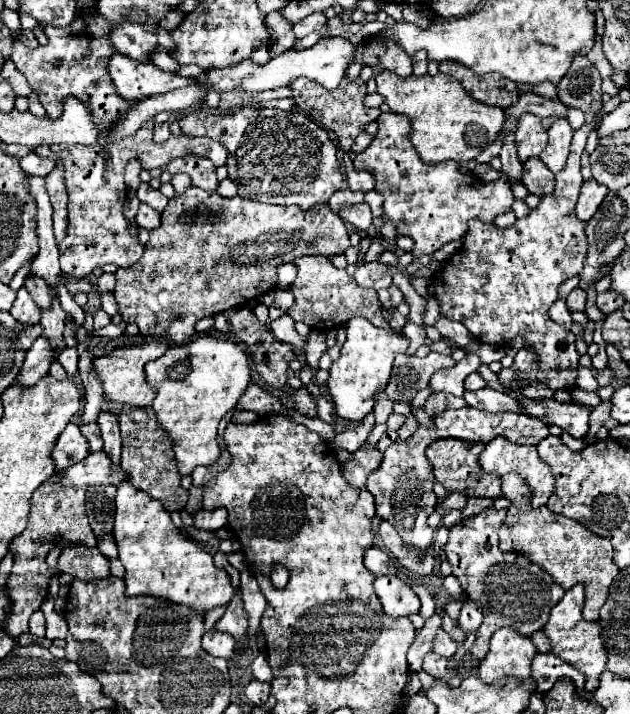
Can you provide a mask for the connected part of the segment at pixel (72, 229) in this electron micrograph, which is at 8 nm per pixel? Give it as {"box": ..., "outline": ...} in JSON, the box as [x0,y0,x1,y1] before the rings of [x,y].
{"box":[50,123,226,279],"outline":[[[146,123],[140,127],[138,133],[118,143],[50,147],[64,163],[64,183],[68,193],[68,229],[66,239],[60,243],[58,249],[62,273],[66,273],[68,277],[84,279],[92,273],[94,267],[104,263],[118,263],[118,267],[130,267],[142,257],[144,247],[140,245],[138,237],[130,233],[130,221],[124,217],[122,211],[122,205],[127,198],[124,171],[130,159],[138,159],[145,170],[166,167],[170,161],[186,157],[190,153],[208,157],[216,167],[226,163],[226,149],[218,141],[206,137],[190,139],[188,135],[180,133],[158,145],[152,141],[152,129],[154,123]]]}

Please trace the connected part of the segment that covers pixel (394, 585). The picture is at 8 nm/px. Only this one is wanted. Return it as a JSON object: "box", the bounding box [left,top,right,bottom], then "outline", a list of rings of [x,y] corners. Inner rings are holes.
{"box":[374,575,420,617],"outline":[[[380,575],[374,581],[376,595],[390,617],[412,615],[420,611],[418,595],[394,575]]]}

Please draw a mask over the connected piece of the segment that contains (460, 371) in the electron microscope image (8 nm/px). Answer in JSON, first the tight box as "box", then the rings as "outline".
{"box":[430,353,480,397],"outline":[[[470,353],[466,359],[458,361],[454,367],[450,369],[442,369],[442,371],[436,371],[432,377],[430,377],[430,391],[432,393],[450,393],[454,397],[462,397],[464,395],[464,379],[468,373],[474,373],[478,367],[480,367],[480,359],[478,355]]]}

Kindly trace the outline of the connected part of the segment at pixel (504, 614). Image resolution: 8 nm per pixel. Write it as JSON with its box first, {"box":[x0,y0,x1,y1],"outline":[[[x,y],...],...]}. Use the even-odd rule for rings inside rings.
{"box":[444,507,564,661],"outline":[[[486,507],[478,515],[456,523],[450,529],[450,539],[444,547],[446,561],[452,565],[452,575],[460,581],[466,599],[478,601],[484,607],[484,623],[478,629],[476,641],[470,649],[470,655],[476,661],[486,655],[488,641],[496,629],[510,627],[522,635],[540,631],[542,625],[548,621],[550,609],[564,595],[564,589],[558,587],[546,571],[530,563],[524,555],[500,551],[498,527],[504,523],[504,517],[504,509],[498,511],[494,507]]]}

